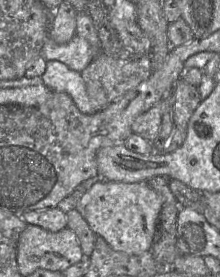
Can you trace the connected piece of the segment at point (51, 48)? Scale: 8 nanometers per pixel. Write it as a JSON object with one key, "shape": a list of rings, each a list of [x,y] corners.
{"shape":[[[78,34],[66,44],[58,44],[48,36],[40,55],[46,61],[62,62],[72,70],[81,73],[93,60],[93,47]]]}

